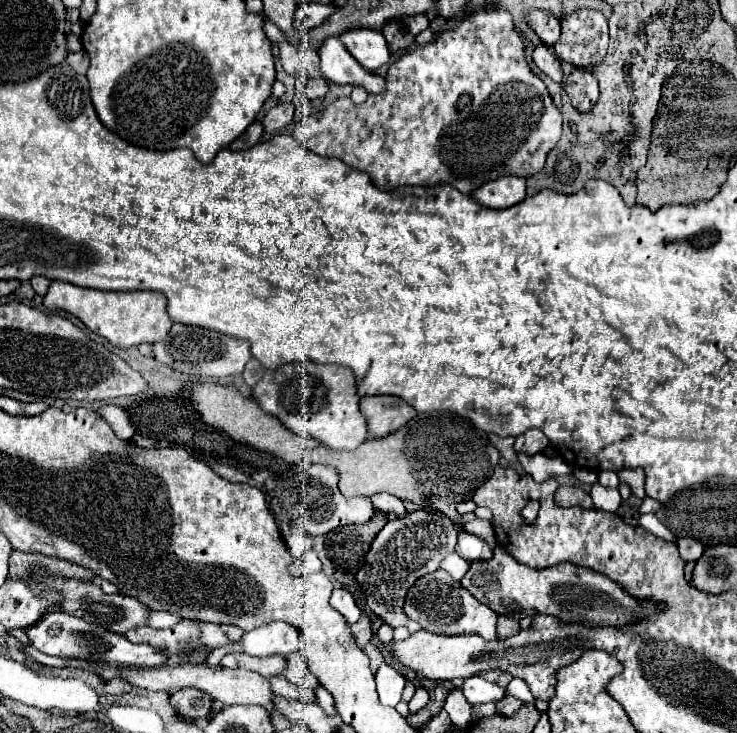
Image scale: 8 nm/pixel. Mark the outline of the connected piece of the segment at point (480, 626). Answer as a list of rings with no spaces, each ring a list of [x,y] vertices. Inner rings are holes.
[[[437,569],[433,573],[427,573],[425,577],[419,577],[415,585],[409,589],[405,603],[403,603],[403,613],[421,623],[421,627],[429,633],[437,635],[457,635],[457,633],[481,633],[485,639],[497,637],[495,633],[495,623],[497,623],[497,613],[479,603],[459,581],[455,581],[449,573],[443,569]]]

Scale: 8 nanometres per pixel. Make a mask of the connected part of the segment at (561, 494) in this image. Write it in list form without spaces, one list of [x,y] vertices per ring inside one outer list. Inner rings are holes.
[[[581,485],[579,487],[559,487],[555,493],[555,501],[561,507],[573,507],[573,505],[581,505],[585,509],[593,507],[589,493],[585,493],[585,489]]]

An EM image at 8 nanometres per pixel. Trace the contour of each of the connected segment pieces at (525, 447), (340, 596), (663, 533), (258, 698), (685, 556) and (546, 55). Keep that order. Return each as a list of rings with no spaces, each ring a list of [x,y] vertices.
[[[529,429],[515,441],[515,451],[525,451],[529,455],[543,451],[549,445],[549,439],[543,435],[541,429]]]
[[[335,589],[333,591],[331,605],[333,605],[333,609],[341,611],[341,615],[349,621],[349,625],[353,625],[359,619],[359,615],[361,615],[361,611],[359,611],[353,595],[349,591],[345,591],[345,589]]]
[[[653,513],[643,515],[643,517],[639,519],[639,523],[641,523],[641,527],[645,527],[649,533],[653,533],[653,535],[657,535],[657,537],[661,537],[661,539],[665,539],[665,541],[677,545],[677,537],[675,537],[667,527],[663,527],[661,521],[659,521]]]
[[[181,663],[181,665],[163,665],[163,667],[119,667],[123,673],[123,679],[129,681],[135,687],[141,689],[151,689],[151,691],[169,691],[175,693],[179,689],[185,687],[193,687],[193,689],[201,689],[207,691],[213,699],[221,701],[223,705],[261,705],[267,707],[271,715],[275,715],[275,709],[271,705],[271,687],[269,683],[253,671],[245,671],[245,669],[227,669],[227,667],[209,667],[205,663]]]
[[[679,539],[679,553],[683,561],[697,561],[697,557],[701,557],[705,551],[705,547],[695,541],[695,539]]]
[[[539,45],[535,47],[535,53],[533,53],[533,61],[535,65],[549,77],[553,79],[555,83],[561,83],[563,79],[563,69],[561,69],[561,61],[553,55],[551,49],[547,49],[545,45]]]

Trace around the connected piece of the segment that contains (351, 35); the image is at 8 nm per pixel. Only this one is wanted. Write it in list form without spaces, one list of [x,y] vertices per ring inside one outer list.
[[[359,27],[359,29],[343,31],[339,39],[367,71],[373,71],[389,63],[389,47],[381,31]]]

